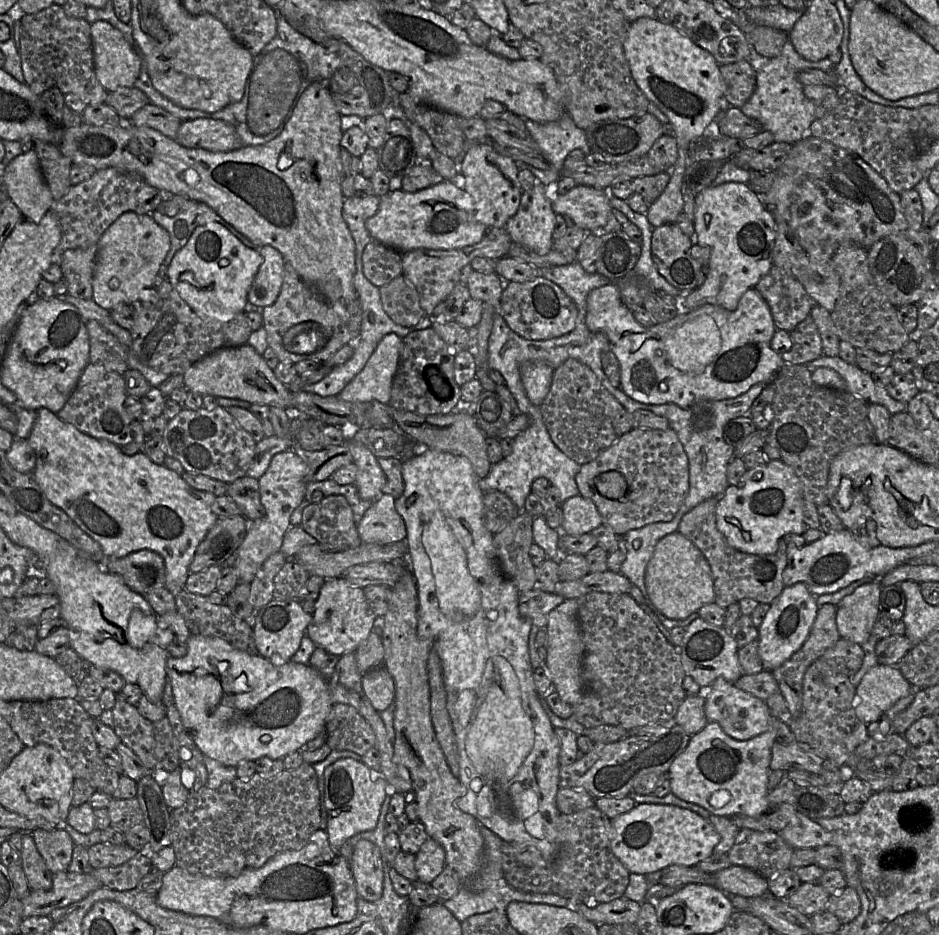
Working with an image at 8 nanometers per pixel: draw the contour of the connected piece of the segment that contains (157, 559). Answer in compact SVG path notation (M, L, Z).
M139 550L127 556L107 557L104 568L121 577L134 592L147 592L165 587L166 569L163 557L152 550Z

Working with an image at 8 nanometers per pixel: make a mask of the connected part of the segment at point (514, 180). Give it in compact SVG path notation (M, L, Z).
M470 142L458 161L455 184L465 190L472 205L472 219L488 228L505 227L518 210L522 188L518 180L519 166L513 159L499 154L490 144Z

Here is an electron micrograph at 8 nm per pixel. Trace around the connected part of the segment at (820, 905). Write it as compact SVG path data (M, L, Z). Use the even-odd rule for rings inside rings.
M802 882L786 901L809 917L827 910L830 895L819 882Z

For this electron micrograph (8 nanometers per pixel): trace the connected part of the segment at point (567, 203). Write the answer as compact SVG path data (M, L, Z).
M577 185L566 194L553 195L552 208L556 214L569 216L580 228L601 236L600 231L613 210L608 192Z

